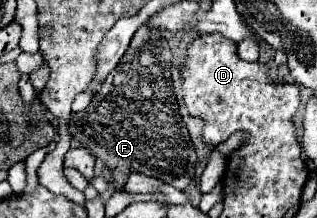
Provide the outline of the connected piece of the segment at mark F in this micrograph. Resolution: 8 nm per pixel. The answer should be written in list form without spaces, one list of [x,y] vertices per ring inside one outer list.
[[[144,23],[134,33],[130,47],[122,55],[120,63],[106,77],[102,91],[98,91],[92,97],[92,103],[88,105],[88,109],[80,113],[70,113],[68,133],[106,165],[106,169],[112,173],[110,185],[114,191],[120,191],[124,187],[132,171],[140,171],[144,175],[164,179],[166,183],[170,183],[180,191],[186,191],[194,183],[194,167],[198,161],[198,153],[188,137],[188,129],[180,115],[178,99],[174,95],[174,85],[170,75],[172,75],[172,51],[168,43],[162,37],[162,31],[150,31],[150,27],[146,27]]]

